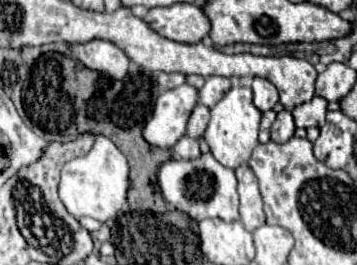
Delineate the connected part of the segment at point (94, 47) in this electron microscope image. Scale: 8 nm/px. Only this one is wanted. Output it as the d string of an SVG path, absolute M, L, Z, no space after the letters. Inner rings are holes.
M93 39L83 45L71 45L75 57L89 69L101 71L113 79L123 79L129 73L129 57L115 43Z

